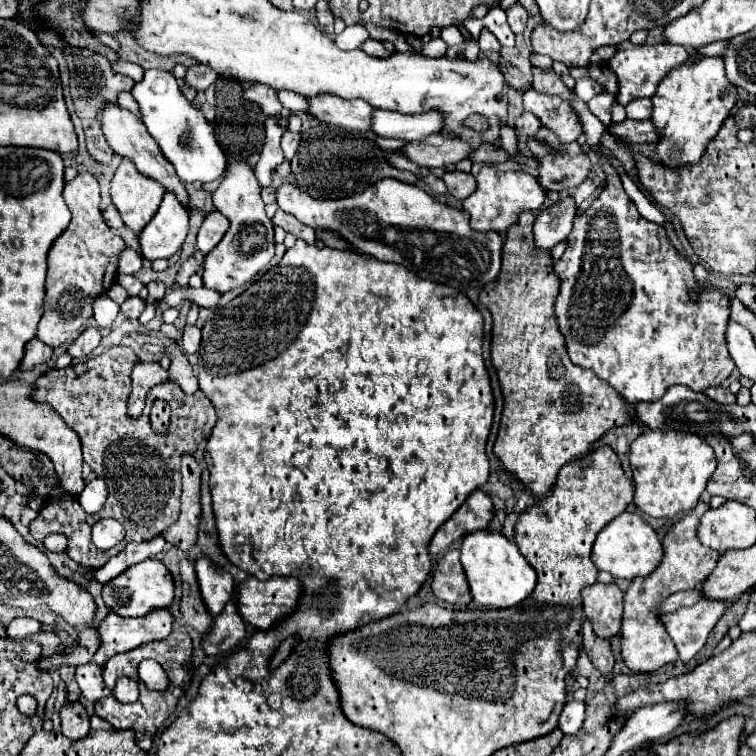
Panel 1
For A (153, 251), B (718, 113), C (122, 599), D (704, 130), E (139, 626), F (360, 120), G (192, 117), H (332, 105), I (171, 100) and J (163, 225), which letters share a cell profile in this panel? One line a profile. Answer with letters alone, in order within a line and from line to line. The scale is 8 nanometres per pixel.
A J
B D
C
E
F H
G I

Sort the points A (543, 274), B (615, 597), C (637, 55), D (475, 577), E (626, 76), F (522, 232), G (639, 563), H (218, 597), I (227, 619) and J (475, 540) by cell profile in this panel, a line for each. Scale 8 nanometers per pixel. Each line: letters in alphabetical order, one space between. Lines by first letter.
A F
B
C E
D J
G
H
I

